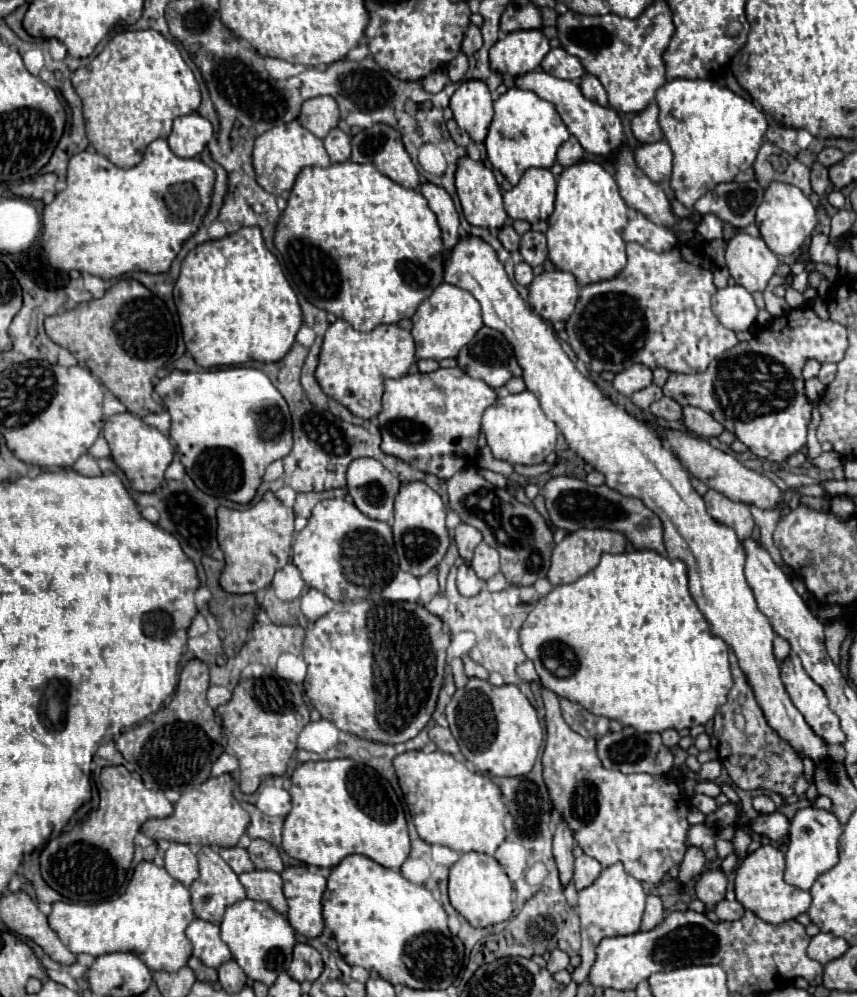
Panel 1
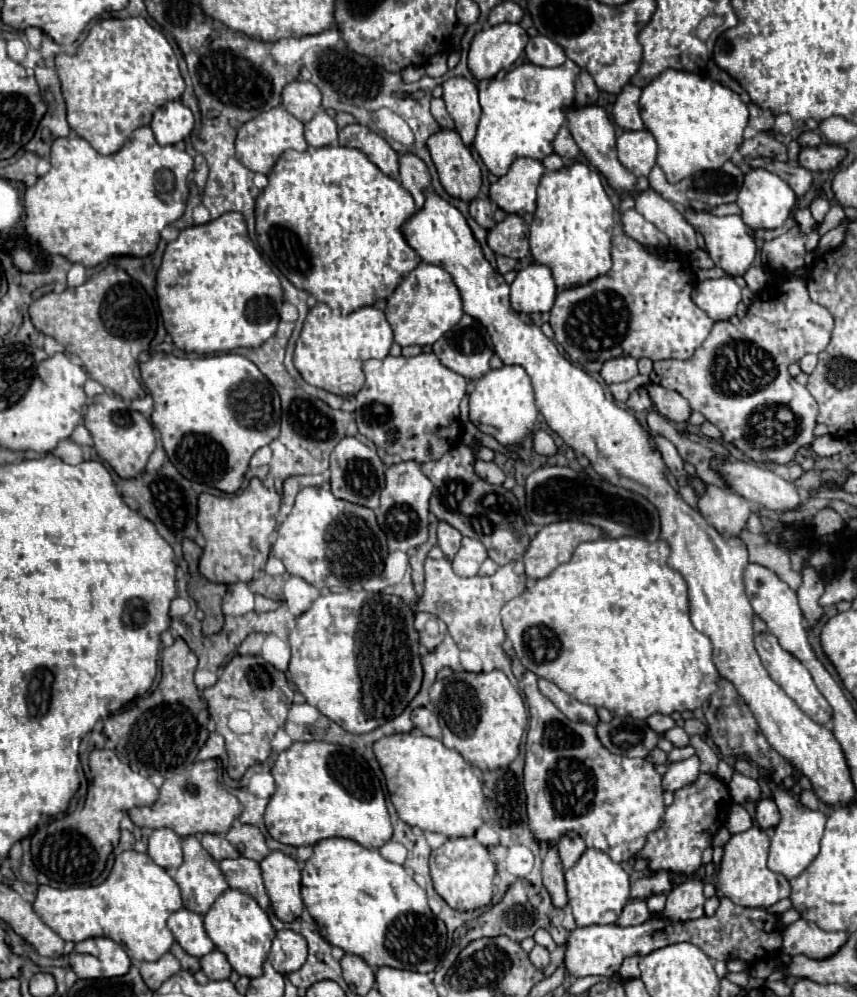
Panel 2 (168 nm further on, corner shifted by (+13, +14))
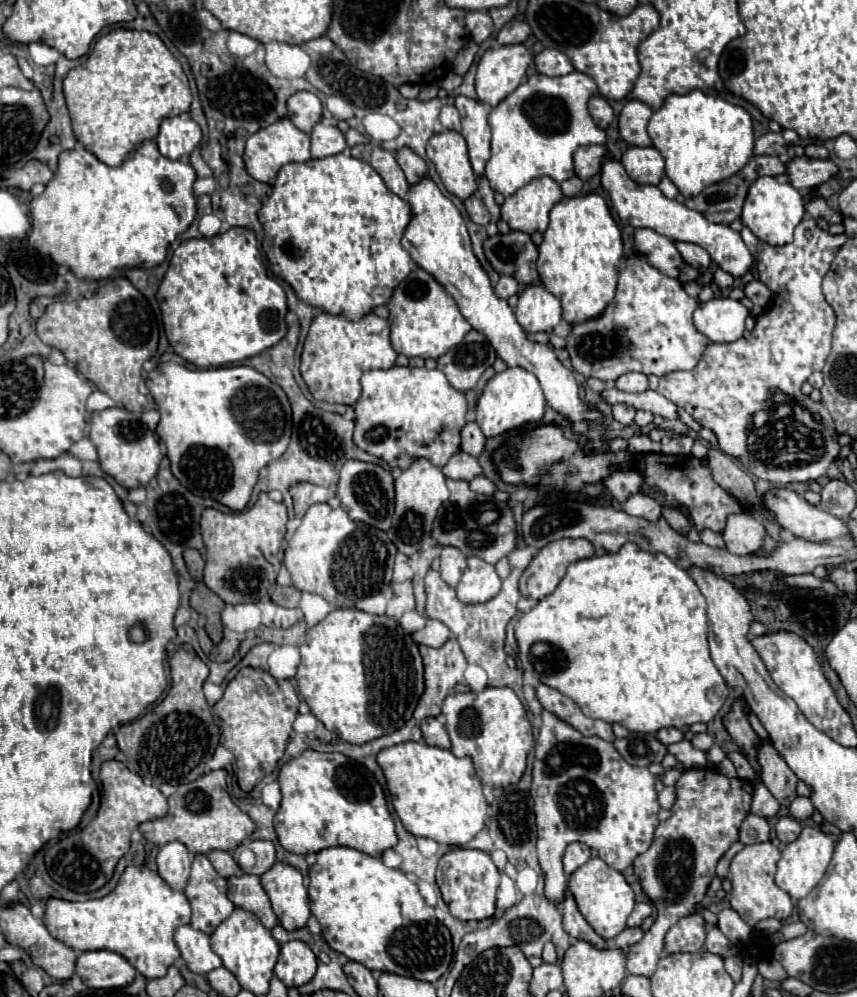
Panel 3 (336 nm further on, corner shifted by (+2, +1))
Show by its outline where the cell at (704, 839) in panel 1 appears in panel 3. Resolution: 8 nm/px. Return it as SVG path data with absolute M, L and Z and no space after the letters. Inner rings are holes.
M711 767L685 771L675 787L677 801L673 805L673 815L657 827L655 841L633 863L643 891L657 907L657 919L641 943L629 949L627 971L631 975L653 975L657 961L661 959L665 933L679 921L679 917L693 913L695 903L705 897L707 887L715 877L717 861L739 839L739 827L751 807L751 783L729 779Z

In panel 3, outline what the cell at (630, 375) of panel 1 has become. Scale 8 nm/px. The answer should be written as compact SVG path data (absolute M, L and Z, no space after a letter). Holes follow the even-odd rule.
M625 373L621 375L617 381L615 381L615 387L619 391L627 391L627 393L641 393L641 391L647 391L649 385L647 385L647 375L643 373Z

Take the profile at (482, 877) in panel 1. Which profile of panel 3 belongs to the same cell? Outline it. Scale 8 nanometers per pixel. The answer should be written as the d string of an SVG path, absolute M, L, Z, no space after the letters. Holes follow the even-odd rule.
M457 847L441 859L441 867L443 865L453 869L453 873L455 873L455 879L451 879L451 881L439 879L439 887L441 887L443 899L445 899L451 915L461 921L471 921L471 919L481 921L481 919L493 917L497 889L499 889L499 869L491 861L489 853Z

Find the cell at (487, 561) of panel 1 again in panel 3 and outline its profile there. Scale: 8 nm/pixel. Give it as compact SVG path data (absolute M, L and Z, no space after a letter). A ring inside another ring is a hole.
M469 557L467 569L457 585L457 597L463 603L483 603L497 595L501 589L501 579L493 565L485 563L481 557Z

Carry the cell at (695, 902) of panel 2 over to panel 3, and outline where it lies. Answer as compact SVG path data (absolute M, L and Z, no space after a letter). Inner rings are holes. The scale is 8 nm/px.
M699 913L681 917L665 935L665 951L697 953L705 943L705 919Z

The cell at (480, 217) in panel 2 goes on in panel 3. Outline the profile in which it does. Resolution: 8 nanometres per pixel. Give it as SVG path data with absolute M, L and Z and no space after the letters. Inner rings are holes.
M479 193L471 195L471 197L465 201L465 207L467 207L467 213L469 213L469 217L471 217L473 223L477 223L477 225L487 225L487 223L491 221L491 215L489 215L487 207L483 205Z

